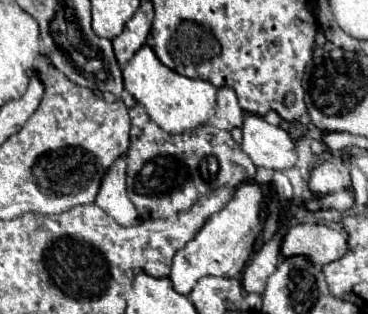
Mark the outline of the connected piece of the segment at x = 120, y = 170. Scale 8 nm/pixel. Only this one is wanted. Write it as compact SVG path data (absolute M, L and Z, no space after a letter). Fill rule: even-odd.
M118 157L108 169L94 203L102 207L118 225L126 227L138 223L136 207L126 195L126 157Z

